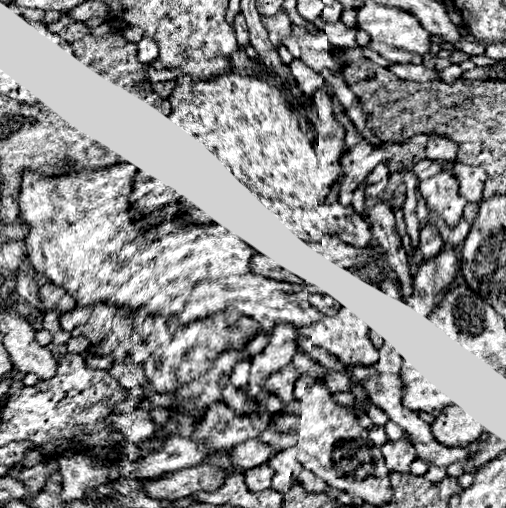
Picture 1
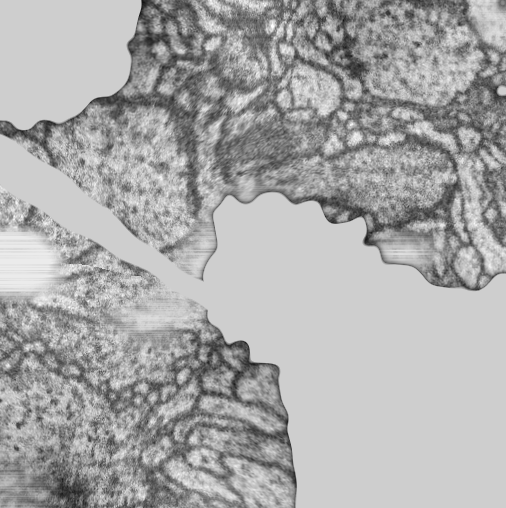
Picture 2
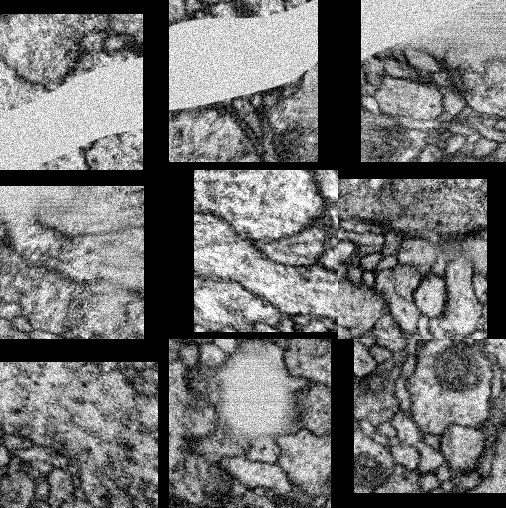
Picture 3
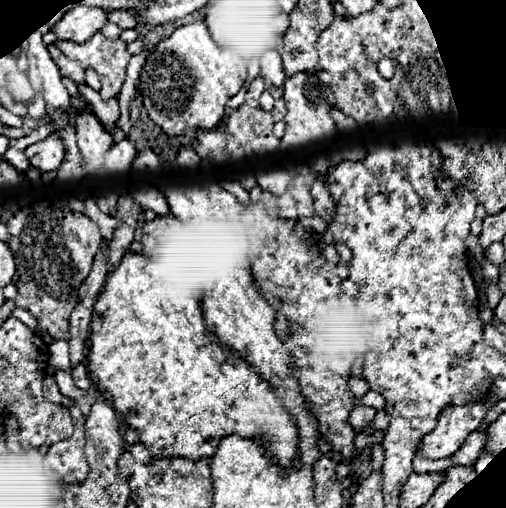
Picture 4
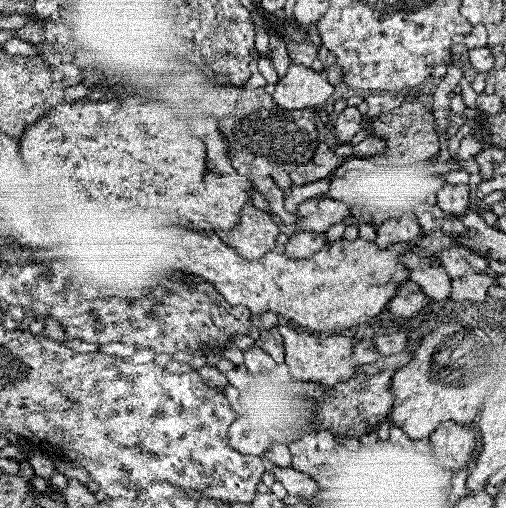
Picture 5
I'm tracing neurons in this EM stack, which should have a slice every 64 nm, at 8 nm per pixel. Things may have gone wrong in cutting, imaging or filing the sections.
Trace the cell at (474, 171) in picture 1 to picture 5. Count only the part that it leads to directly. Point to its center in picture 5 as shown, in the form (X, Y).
(456, 263)

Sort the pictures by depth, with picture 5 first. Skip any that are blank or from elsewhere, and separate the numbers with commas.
5, 4, 3, 2, 1

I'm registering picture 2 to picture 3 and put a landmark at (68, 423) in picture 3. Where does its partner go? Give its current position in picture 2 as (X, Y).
(73, 462)

